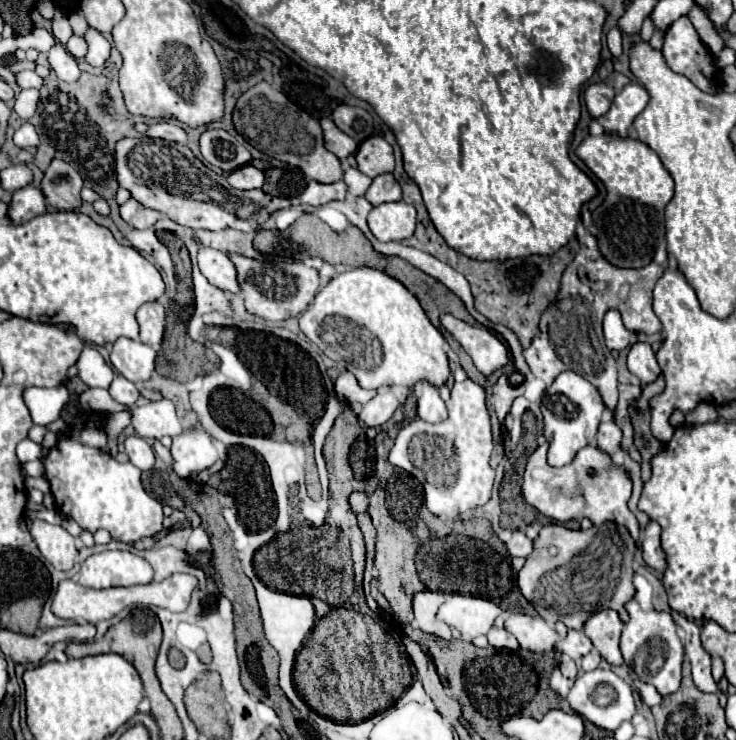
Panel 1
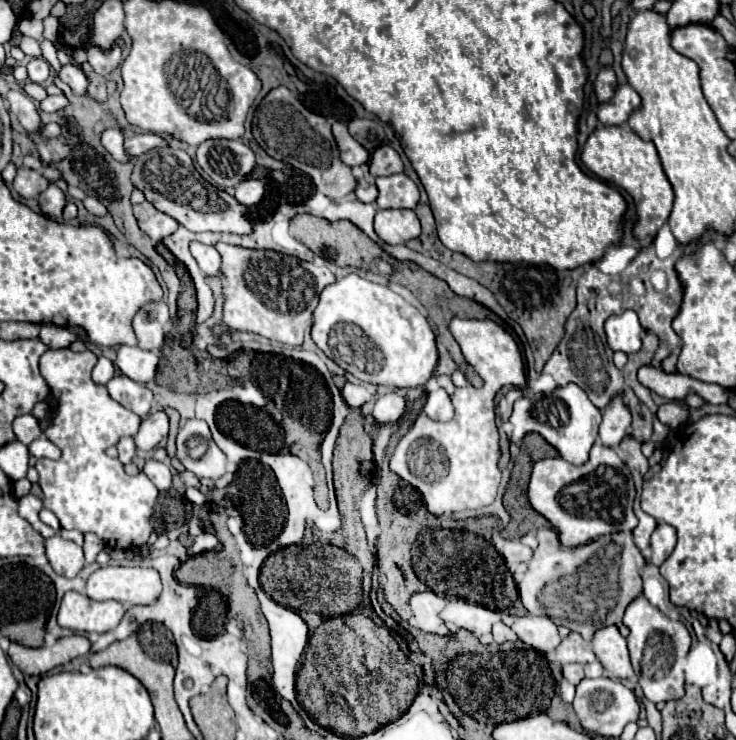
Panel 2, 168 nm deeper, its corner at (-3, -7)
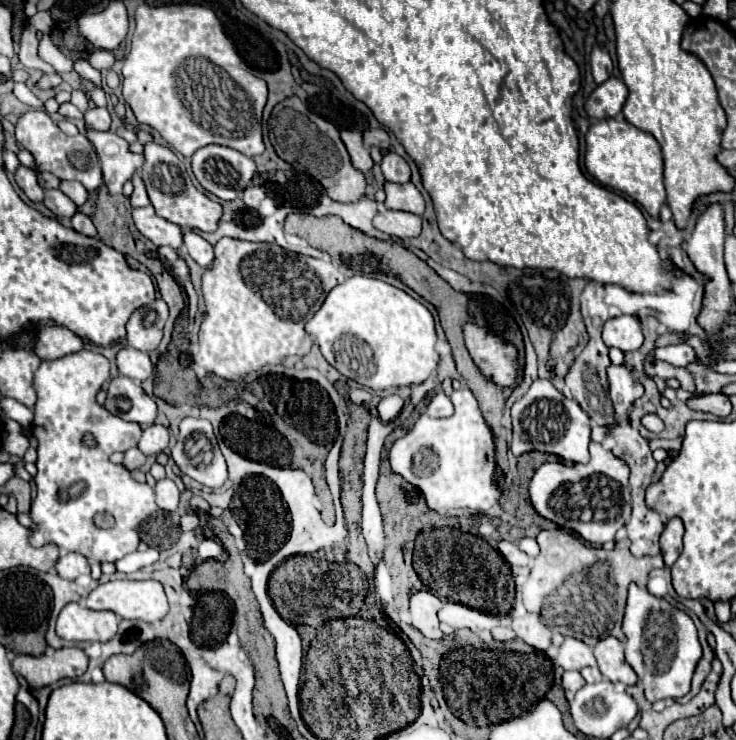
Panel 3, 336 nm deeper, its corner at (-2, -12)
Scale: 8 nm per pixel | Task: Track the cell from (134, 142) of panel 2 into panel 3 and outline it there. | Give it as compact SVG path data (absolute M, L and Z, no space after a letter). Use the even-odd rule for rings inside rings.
M85 124L87 138L93 142L105 176L105 186L109 194L121 194L123 184L131 180L133 172L143 166L143 154L129 152L129 144L119 138L115 132L99 132L93 126Z

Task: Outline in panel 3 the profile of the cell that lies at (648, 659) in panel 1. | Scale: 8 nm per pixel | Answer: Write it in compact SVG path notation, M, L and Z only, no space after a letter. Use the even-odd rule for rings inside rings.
M633 582L629 584L623 632L627 636L625 642L627 662L643 680L645 696L649 702L663 698L681 698L691 690L691 678L697 668L697 662L703 656L703 650L699 644L697 628L689 614L673 608L667 600L649 594L645 588L639 588Z

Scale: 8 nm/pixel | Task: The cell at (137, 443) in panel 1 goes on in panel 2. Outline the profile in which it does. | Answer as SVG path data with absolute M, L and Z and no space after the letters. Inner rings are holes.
M148 459L142 473L146 473L150 477L150 481L160 489L160 491L168 491L170 485L172 485L172 475L170 475L170 469L156 461L156 459Z

